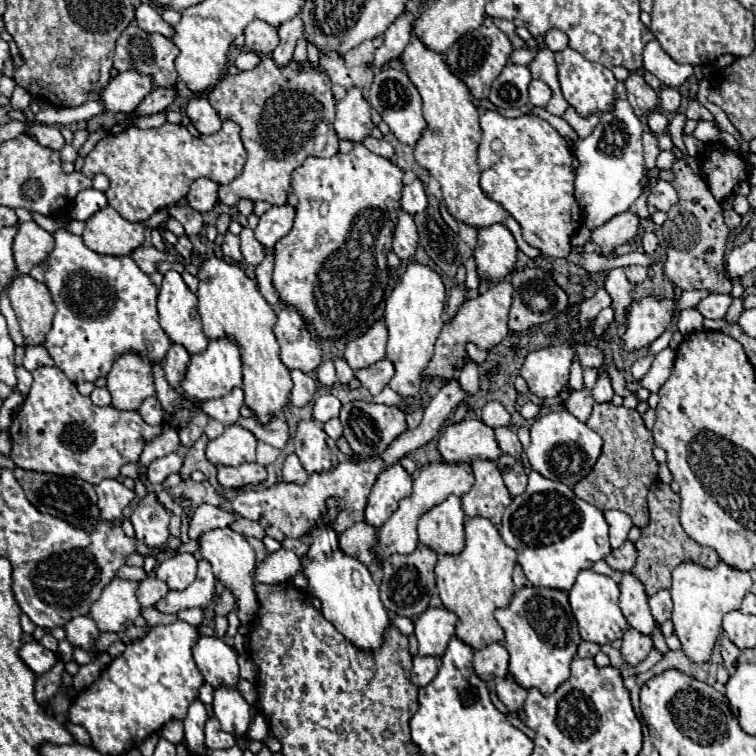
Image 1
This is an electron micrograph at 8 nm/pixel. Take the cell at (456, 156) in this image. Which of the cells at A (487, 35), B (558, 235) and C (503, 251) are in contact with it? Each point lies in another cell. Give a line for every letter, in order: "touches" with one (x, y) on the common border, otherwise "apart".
A: touches (456, 75)
B: touches (480, 171)
C: touches (491, 224)

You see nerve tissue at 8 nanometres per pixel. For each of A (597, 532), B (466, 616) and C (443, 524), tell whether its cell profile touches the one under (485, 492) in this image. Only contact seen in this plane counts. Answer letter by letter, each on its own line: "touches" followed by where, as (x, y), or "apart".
A: touches (504, 511)
B: touches (484, 518)
C: touches (462, 506)

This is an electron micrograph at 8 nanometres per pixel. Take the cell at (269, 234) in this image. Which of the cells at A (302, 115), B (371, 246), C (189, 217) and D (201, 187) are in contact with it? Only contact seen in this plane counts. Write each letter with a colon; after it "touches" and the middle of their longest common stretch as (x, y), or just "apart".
A: touches (279, 205)
B: touches (290, 229)
C: apart
D: apart

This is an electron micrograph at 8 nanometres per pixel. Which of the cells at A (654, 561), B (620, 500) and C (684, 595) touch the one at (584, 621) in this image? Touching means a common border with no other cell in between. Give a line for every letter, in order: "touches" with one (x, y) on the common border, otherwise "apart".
A: apart
B: apart
C: apart

